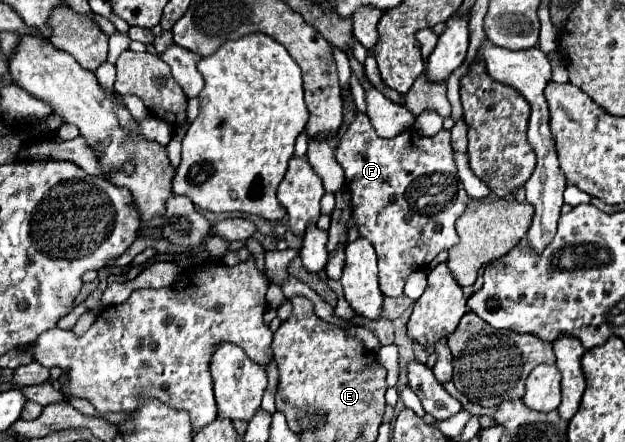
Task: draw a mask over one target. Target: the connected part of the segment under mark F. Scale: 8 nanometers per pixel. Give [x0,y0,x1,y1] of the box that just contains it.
[336,113,468,297]

